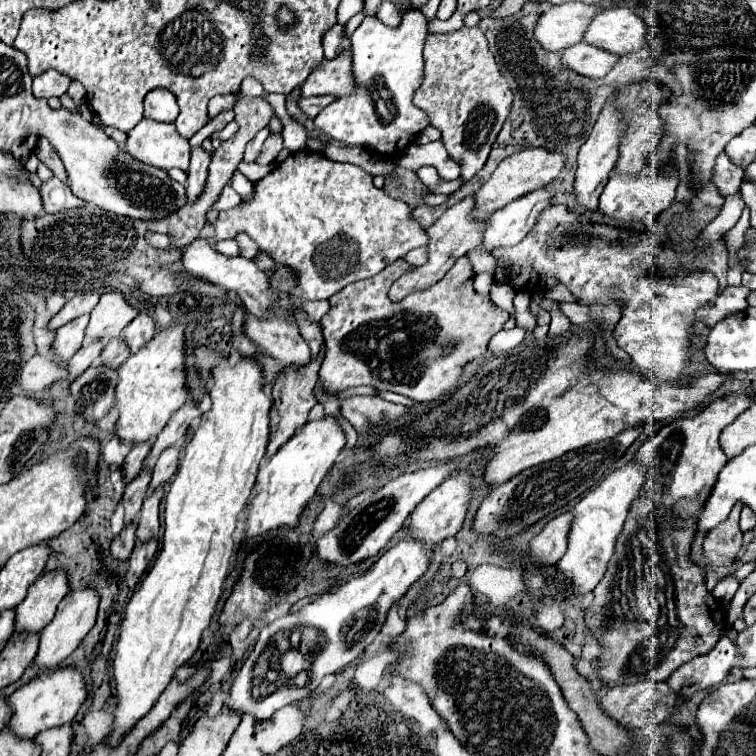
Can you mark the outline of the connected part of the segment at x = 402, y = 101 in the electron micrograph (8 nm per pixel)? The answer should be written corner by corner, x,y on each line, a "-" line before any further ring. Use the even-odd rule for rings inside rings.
411,11
411,19
405,19
397,29
383,25
377,17
363,19
359,29
351,35
353,51
353,79
355,89
349,97
339,97
325,107
317,117
317,129
349,147
367,147
381,155
395,155
395,147
403,151
413,137
429,127
429,117
413,105
413,93
419,87
423,73
423,41
427,35
427,19
421,11
-
383,95
383,119
379,115
379,101

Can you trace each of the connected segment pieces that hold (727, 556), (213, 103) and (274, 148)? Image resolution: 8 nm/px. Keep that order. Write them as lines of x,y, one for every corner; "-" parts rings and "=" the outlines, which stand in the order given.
735,505
729,513
729,519
709,531
703,547
703,555
709,565
731,565
737,559
739,547
743,543
743,531
739,529
741,505
=
217,95
208,103
208,116
212,119
223,111
233,109
235,105
235,95
=
271,133
271,135
265,139
265,143
263,143
263,147
261,147
261,153
257,155
255,163
257,163
257,165
271,165
271,163
275,161
275,157
279,155
281,147
283,147
281,135

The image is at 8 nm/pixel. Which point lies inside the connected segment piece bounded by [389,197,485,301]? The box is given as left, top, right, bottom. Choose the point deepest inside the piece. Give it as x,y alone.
453,235

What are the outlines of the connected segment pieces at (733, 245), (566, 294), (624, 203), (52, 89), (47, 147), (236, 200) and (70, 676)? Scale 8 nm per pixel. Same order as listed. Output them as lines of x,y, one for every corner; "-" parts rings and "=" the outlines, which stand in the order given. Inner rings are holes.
745,206
739,221
730,231
726,233
724,237
727,251
729,253
729,265
735,265
738,262
736,254
738,250
744,246
744,235
749,228
750,209
=
557,283
557,285
555,285
555,287
551,287
551,289
547,289
543,295
545,295
547,299
553,299
553,301
579,303
579,301
577,301
577,297
573,297
573,295
571,295
571,291
569,291
565,285
561,285
561,283
=
639,173
637,177
615,177
609,183
599,201
599,211
613,217
615,221
653,221
661,211
665,211
675,199
675,177
651,177
=
47,69
45,73
33,77
33,95
39,99
61,97
69,89
71,79
55,69
=
39,139
37,149
35,149
35,155
39,157
39,161
41,161
41,163
45,163
45,165
53,171
53,175
55,175
57,179
61,179
63,183
67,183
65,167
63,167
63,163
61,163
61,159
59,159
57,151
51,147
51,143
49,143
47,139
=
227,185
213,208
217,211
229,210
237,206
241,201
240,195
230,185
=
59,667
43,671
9,697
9,705
15,709
9,721
9,729
13,729
13,733
23,739
33,739
43,729
71,723
79,707
85,703
85,699
87,699
87,683
77,667

